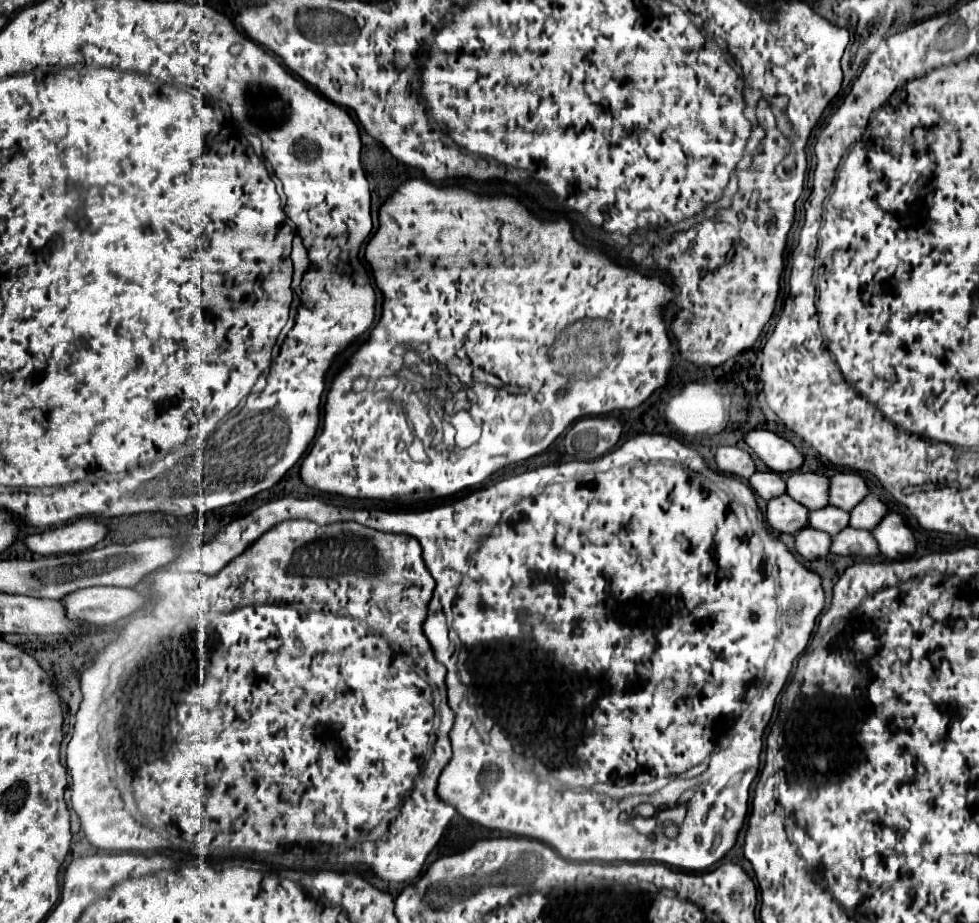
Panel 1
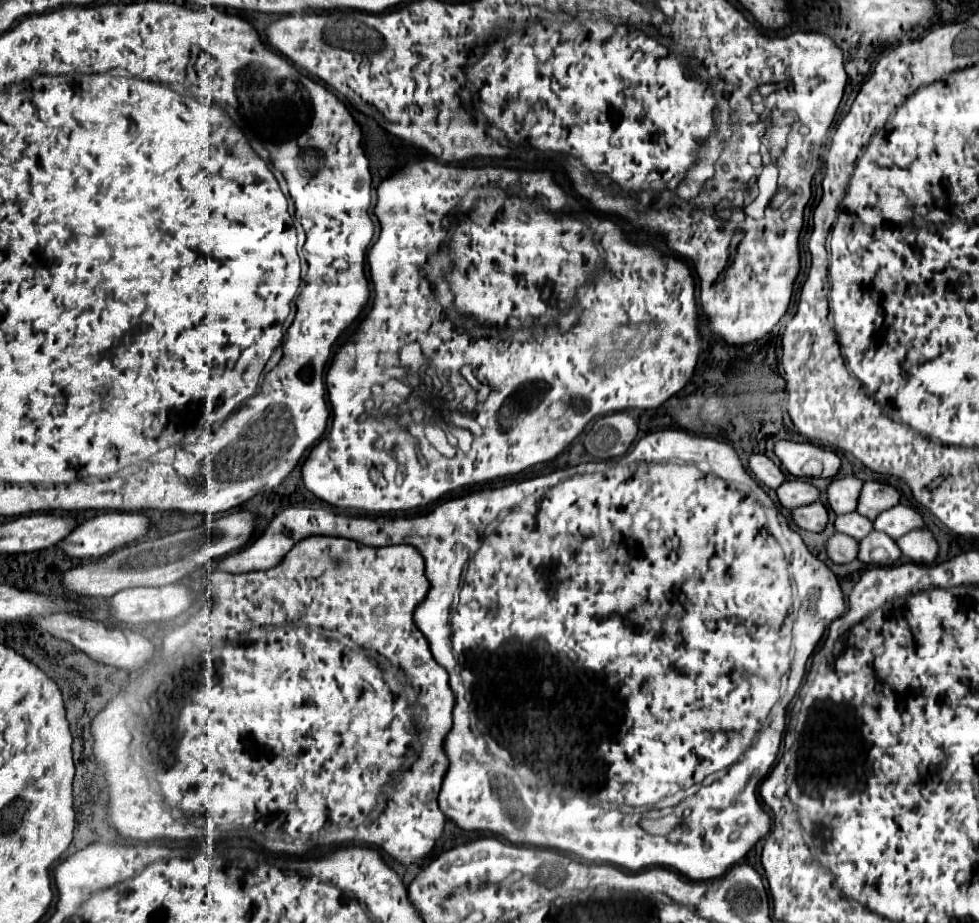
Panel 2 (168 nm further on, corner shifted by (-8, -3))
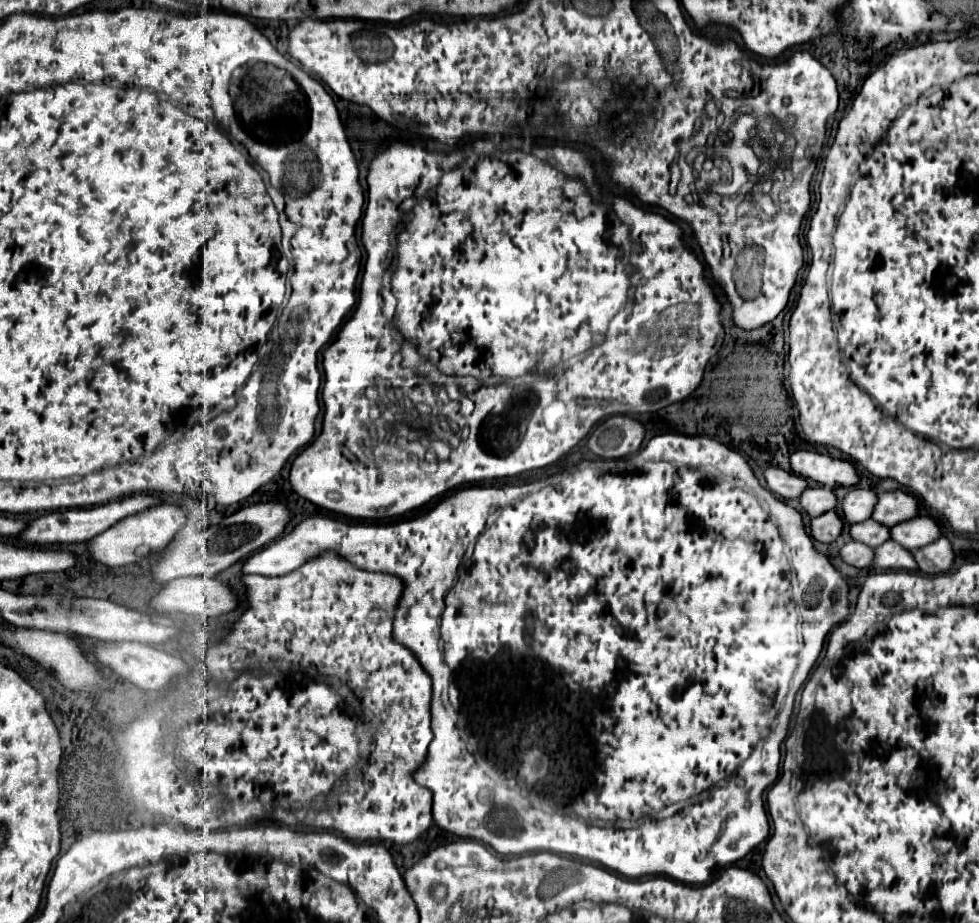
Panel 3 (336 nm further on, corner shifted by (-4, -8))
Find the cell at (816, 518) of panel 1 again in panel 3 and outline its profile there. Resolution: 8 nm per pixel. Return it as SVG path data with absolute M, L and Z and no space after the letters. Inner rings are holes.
M865 520L865 522L859 522L859 524L851 524L849 526L849 534L851 534L853 540L863 542L869 548L877 548L879 544L889 540L887 526L875 524L875 520Z

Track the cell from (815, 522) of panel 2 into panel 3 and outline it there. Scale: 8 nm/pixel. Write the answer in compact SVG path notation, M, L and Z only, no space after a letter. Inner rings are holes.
M833 510L811 518L811 536L817 542L835 542L841 534L841 528L843 528L843 522Z

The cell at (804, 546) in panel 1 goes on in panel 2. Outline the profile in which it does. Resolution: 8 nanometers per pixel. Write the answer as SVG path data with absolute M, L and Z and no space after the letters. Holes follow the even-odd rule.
M835 533L827 541L827 555L835 563L851 563L857 559L857 539L847 537L843 533Z

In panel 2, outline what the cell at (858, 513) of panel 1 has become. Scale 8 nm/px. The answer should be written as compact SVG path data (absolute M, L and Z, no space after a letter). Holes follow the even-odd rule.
M895 505L887 511L883 511L875 521L875 531L883 531L887 533L891 539L899 539L899 535L907 535L907 531L913 531L915 527L923 527L923 517L909 505Z

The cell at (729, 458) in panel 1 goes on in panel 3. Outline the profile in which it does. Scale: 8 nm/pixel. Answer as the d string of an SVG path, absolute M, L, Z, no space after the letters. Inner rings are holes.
M767 466L763 470L763 476L767 480L769 490L785 500L797 498L807 488L807 480L803 480L791 472L785 472L781 468L775 468L775 466Z

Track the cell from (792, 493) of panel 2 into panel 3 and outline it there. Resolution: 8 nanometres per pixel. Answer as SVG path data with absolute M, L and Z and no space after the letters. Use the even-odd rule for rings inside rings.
M807 488L801 496L799 502L803 506L803 510L813 518L813 516L821 516L823 512L829 512L835 508L837 500L831 488Z

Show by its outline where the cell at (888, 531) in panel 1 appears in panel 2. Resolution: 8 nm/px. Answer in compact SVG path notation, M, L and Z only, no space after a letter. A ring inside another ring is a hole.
M917 529L917 531L903 535L901 539L897 539L897 545L905 557L923 565L931 565L939 555L939 545L933 533L925 529Z

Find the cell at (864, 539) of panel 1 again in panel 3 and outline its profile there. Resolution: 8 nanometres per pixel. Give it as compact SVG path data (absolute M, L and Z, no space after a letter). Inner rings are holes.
M887 540L875 548L873 566L881 570L917 570L913 556L893 540Z

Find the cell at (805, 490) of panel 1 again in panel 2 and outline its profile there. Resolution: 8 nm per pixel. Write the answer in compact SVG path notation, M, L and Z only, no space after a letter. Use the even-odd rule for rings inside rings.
M857 477L833 479L827 489L827 503L837 515L845 515L855 511L859 503L859 491L863 489L863 481Z

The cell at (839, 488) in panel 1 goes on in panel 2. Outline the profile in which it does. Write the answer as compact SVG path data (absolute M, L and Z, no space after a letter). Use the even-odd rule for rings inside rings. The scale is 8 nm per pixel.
M867 481L863 485L863 491L861 491L861 497L859 497L857 513L865 515L867 519L873 521L875 515L879 515L887 507L899 503L899 499L901 499L901 493L893 485L879 483L879 481Z

